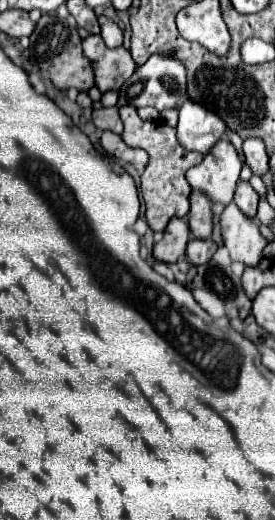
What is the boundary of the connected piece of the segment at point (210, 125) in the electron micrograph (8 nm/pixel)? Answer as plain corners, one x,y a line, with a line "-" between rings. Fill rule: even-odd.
185,100
179,110
177,140
185,150
207,154
225,134
225,124
217,114
211,114
201,104

